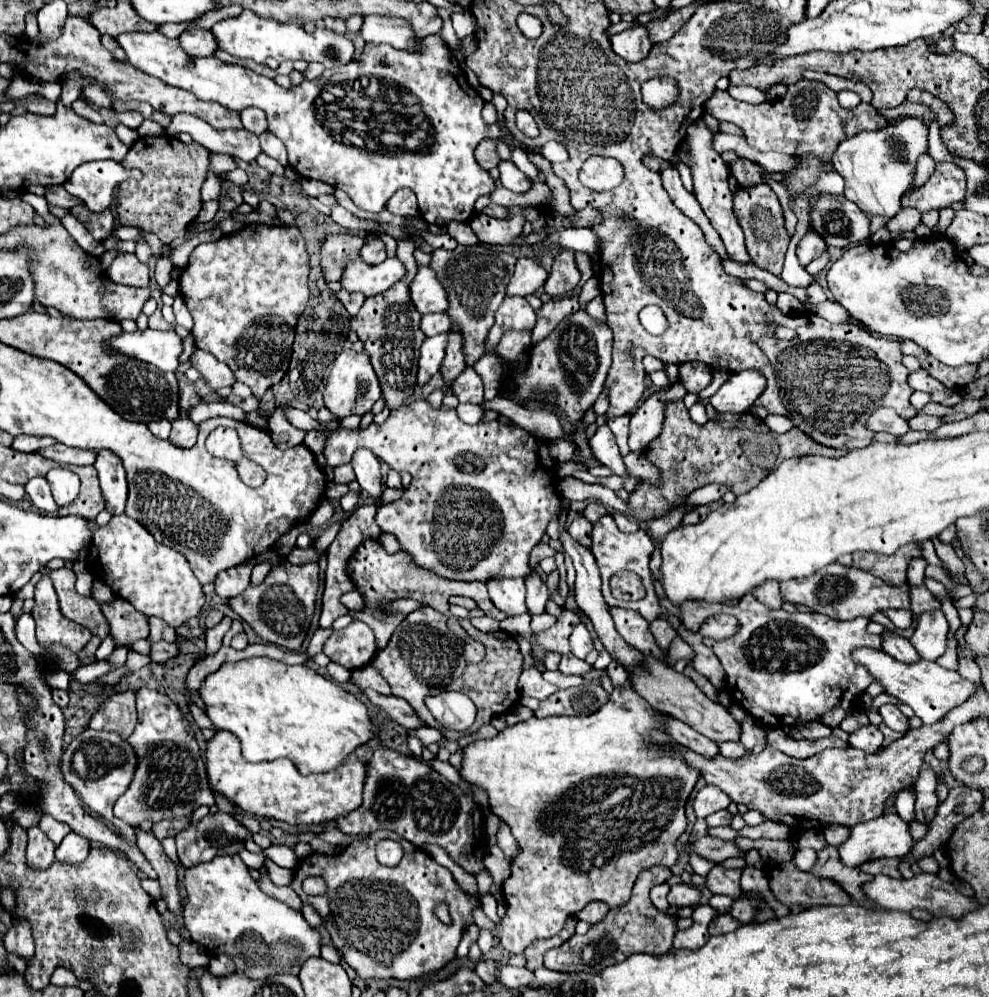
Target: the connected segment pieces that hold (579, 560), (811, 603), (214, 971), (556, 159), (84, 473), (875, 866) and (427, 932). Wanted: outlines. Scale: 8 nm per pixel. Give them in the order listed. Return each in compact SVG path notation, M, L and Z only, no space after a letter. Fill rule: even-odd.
M562 515L562 519L560 519L560 535L562 535L562 547L564 547L564 551L572 557L574 567L576 567L576 603L578 603L578 607L590 617L590 621L594 623L594 629L596 629L598 637L602 639L606 651L608 651L614 659L620 659L622 663L636 665L638 661L642 661L642 655L638 655L638 649L632 649L632 647L616 633L616 629L614 629L614 621L612 621L612 617L610 617L610 613L608 613L608 605L606 605L606 601L604 601L604 597L602 597L602 593L600 593L600 571L598 571L596 559L594 559L594 555L592 555L586 547L582 547L578 541L570 539L570 535L568 535L566 529L564 529L564 521L566 521L566 515Z
M832 563L830 567L822 567L822 571L816 571L810 579L790 579L780 583L780 591L784 601L794 605L808 605L816 613L824 613L836 619L854 619L854 617L870 617L876 611L882 611L886 607L896 609L908 609L910 607L910 587L890 587L882 579L858 571L854 567L842 567L838 563Z
M218 955L218 957L210 959L208 971L214 977L228 977L228 975L234 975L234 963L230 963L230 959L226 955Z
M548 141L548 143L540 149L540 153L542 153L550 163L564 163L564 161L570 159L570 155L568 155L568 151L564 149L564 145L560 145L560 143L556 143L556 141Z
M71 465L69 468L79 476L81 490L72 504L61 507L58 514L60 516L76 515L94 520L104 510L104 499L102 499L102 493L100 493L96 469L92 465L90 467Z
M894 857L894 859L875 859L863 863L860 866L860 869L864 873L868 873L870 875L883 874L898 879L901 877L901 874L898 870L898 864L902 859L904 859L904 857Z
M384 829L370 833L366 839L352 841L342 853L312 853L300 859L290 887L300 895L304 905L312 905L318 911L334 947L362 979L412 979L442 969L456 957L462 933L474 923L472 913L480 907L478 897L462 891L446 867L394 831ZM378 839L394 839L404 847L400 865L386 867L378 863L374 853ZM306 875L320 875L328 891L318 897L302 893ZM440 903L450 911L450 925L442 923L434 913Z

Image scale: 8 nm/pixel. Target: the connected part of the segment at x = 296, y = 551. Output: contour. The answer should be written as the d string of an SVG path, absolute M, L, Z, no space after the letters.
M294 547L294 549L288 553L286 559L288 559L292 565L300 565L300 563L308 563L308 561L318 561L320 555L318 555L312 547L308 547L308 549Z

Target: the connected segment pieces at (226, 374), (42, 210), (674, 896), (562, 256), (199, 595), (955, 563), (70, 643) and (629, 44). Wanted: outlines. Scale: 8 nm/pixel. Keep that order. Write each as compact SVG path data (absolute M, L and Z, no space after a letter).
M196 349L196 361L192 363L196 371L200 371L202 379L212 391L218 391L220 387L232 387L234 385L234 373L226 363L220 363L214 355L208 355L202 349Z
M22 191L22 193L18 195L18 199L20 199L20 201L30 203L30 205L35 209L36 213L44 219L52 215L49 211L48 203L45 197L34 195L34 193L28 193L28 191Z
M686 883L674 885L668 893L670 907L686 907L686 905L694 907L698 901L700 901L700 891L692 885L686 885Z
M562 249L554 259L552 273L550 273L548 281L544 283L544 291L548 295L552 295L554 299L570 297L578 289L578 283L580 283L580 273L574 263L574 251Z
M126 515L112 517L108 525L96 531L90 549L87 559L98 559L98 564L95 560L89 561L90 569L98 570L100 574L102 568L102 579L106 580L106 585L144 615L160 617L176 629L200 613L204 605L204 591L186 559L178 555L178 551L156 543L138 521Z
M934 537L932 541L934 541L934 547L936 547L936 553L938 553L940 561L942 561L954 575L958 575L958 577L964 575L964 563L962 563L962 559L956 555L956 551L954 551L952 547L936 541L936 537Z
M42 577L36 583L36 593L34 593L34 609L32 617L36 621L36 639L38 645L46 651L52 649L52 645L60 643L68 651L80 651L92 637L92 631L72 623L60 613L60 603L58 595L54 591L54 585L50 577Z
M632 27L618 35L612 35L610 43L612 43L612 49L616 55L620 55L624 61L632 61L632 63L642 61L652 49L652 41L648 37L646 27Z

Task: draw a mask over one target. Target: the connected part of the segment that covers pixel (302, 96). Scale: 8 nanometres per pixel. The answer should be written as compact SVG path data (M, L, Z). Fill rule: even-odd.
M156 31L122 33L116 37L116 41L126 51L130 65L172 87L186 89L202 101L216 101L230 111L244 111L246 107L262 109L266 113L268 131L282 139L282 143L286 145L292 169L304 179L316 179L332 187L344 189L348 197L356 203L356 207L364 211L380 213L384 209L384 203L398 189L408 187L418 197L422 219L446 227L450 221L470 221L474 215L476 199L484 193L494 191L494 179L482 167L478 167L474 159L474 149L482 139L498 139L500 131L496 125L484 125L480 117L484 99L480 99L474 87L470 87L462 69L458 65L452 65L448 45L440 35L428 35L424 39L418 39L416 51L396 49L392 45L366 45L362 59L358 61L364 63L364 77L362 71L356 71L356 63L342 65L334 75L328 73L322 77L322 81L326 83L324 91L322 85L317 87L314 82L306 80L296 87L284 89L274 83L274 79L256 75L246 67L228 65L214 57L190 57L182 51L176 39L166 39Z

